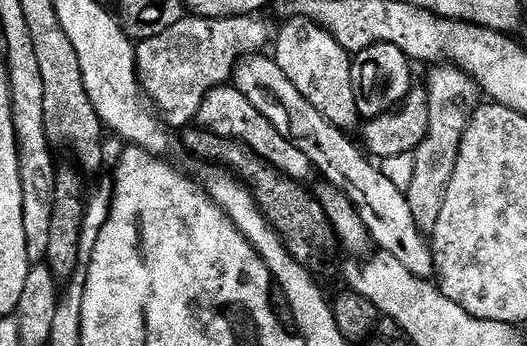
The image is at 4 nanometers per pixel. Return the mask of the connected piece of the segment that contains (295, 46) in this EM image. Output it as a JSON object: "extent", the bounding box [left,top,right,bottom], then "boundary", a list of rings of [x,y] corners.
{"extent":[275,19,359,129],"boundary":[[[291,19],[282,24],[281,32],[278,35],[276,32],[275,35],[275,60],[279,69],[329,123],[340,129],[350,129],[349,127],[353,126],[356,128],[359,116],[355,105],[355,93],[351,89],[350,52],[344,51],[329,31],[323,30],[309,19]]]}

